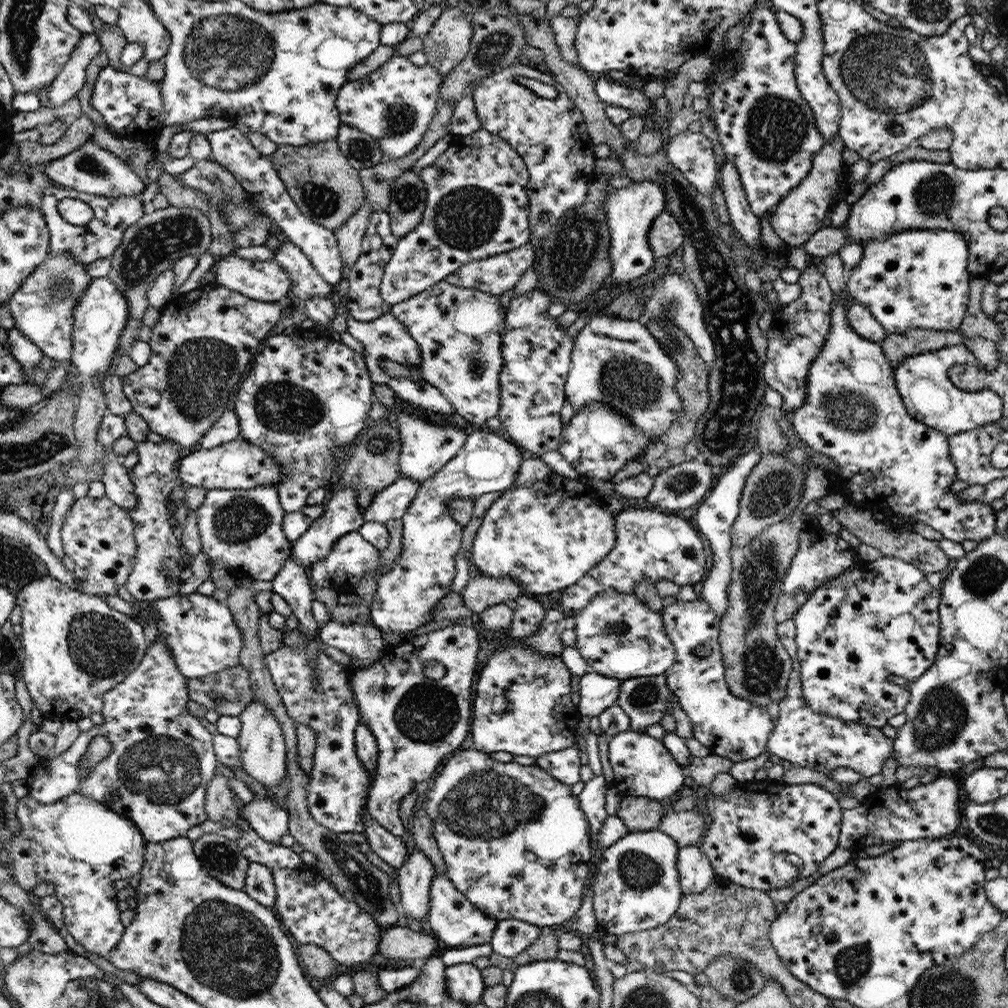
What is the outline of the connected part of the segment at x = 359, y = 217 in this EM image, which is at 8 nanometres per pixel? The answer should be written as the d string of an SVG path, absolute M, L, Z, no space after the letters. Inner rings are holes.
M364 203L345 225L334 230L339 255L344 265L352 267L361 256L361 243L368 228L372 208Z

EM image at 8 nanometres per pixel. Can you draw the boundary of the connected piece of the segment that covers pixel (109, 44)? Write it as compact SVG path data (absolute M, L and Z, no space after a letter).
M93 13L90 14L90 18L94 26L94 34L100 38L102 47L108 56L108 65L119 71L124 70L125 66L121 63L121 52L128 43L126 36L115 23L106 24Z

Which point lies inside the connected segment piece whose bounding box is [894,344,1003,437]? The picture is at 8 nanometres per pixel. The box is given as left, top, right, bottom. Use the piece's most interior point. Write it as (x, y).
(928, 394)

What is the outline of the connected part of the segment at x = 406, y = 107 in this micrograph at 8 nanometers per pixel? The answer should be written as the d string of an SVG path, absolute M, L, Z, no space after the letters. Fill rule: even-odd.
M391 53L378 70L341 87L337 96L341 122L376 138L385 160L404 158L422 142L422 136L437 114L442 83L442 75L432 64L419 67L408 57Z

